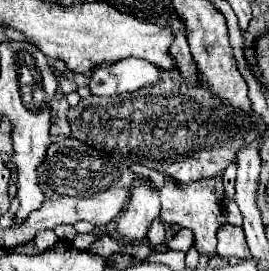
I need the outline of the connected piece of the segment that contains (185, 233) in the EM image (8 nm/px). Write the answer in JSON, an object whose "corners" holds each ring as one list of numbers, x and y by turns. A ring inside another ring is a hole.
{"corners":[[181,228,169,242,167,242,169,250,181,250,187,252,193,246,193,232,189,228]]}

